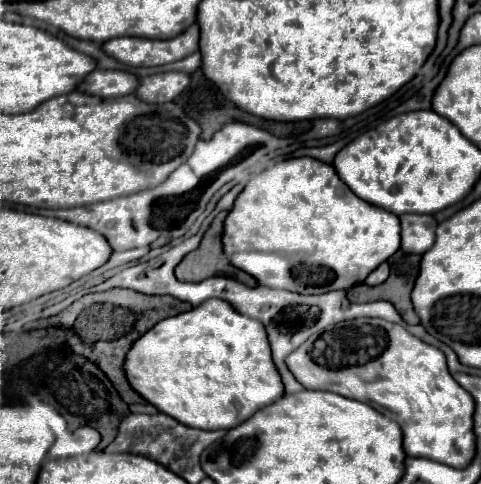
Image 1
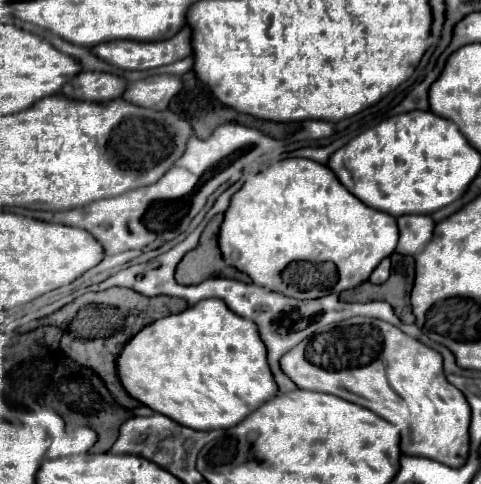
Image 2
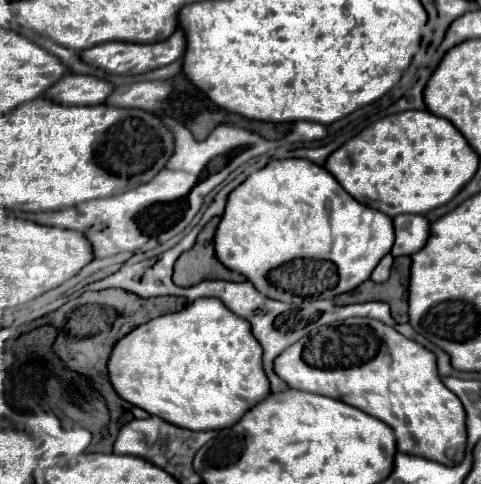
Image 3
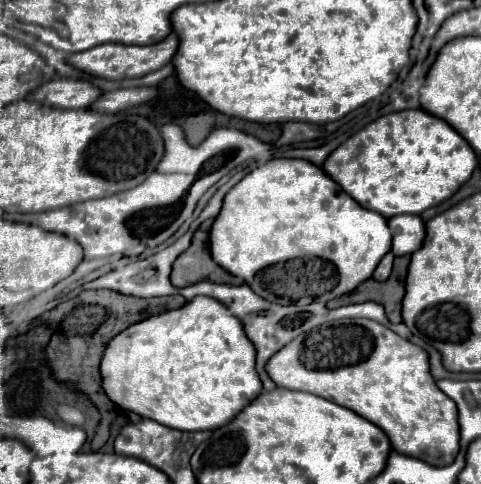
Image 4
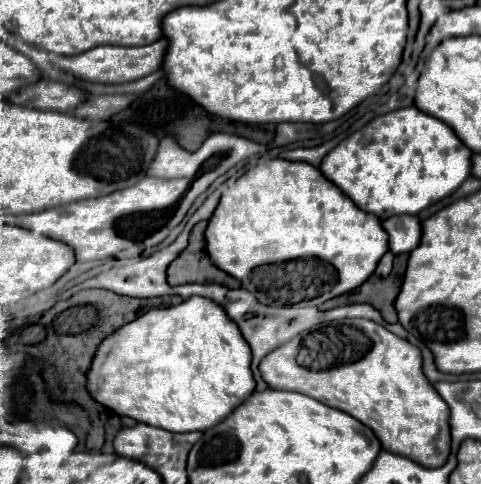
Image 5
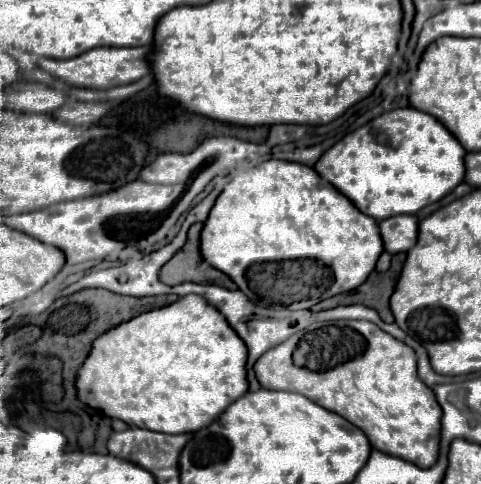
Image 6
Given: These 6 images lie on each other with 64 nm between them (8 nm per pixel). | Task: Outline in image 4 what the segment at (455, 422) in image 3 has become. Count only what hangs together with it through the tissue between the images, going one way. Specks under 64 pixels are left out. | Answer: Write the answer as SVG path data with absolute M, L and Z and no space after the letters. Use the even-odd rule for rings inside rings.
M342 318L310 334L298 336L296 340L292 340L292 344L284 346L276 356L272 356L272 360L268 362L268 374L282 388L318 394L372 420L384 432L388 432L392 440L392 450L400 454L416 456L428 464L448 466L456 460L456 454L460 452L458 406L436 386L436 380L430 374L428 354L420 346L412 344L410 340L398 336L396 332L374 320Z

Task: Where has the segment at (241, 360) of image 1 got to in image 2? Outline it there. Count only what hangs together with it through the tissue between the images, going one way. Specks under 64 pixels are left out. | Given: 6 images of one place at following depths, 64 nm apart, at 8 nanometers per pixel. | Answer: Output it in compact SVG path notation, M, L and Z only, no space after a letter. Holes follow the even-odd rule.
M218 298L160 318L138 332L120 354L118 374L130 396L196 430L230 428L278 394L256 324L236 316Z

